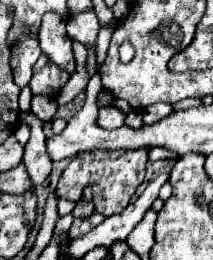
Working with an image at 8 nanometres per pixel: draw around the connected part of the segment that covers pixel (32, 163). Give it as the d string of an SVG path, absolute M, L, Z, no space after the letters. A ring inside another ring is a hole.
M21 113L19 115L21 123L27 123L31 127L31 139L25 145L25 167L29 171L29 177L33 185L41 185L49 173L51 173L51 157L45 149L45 135L43 135L43 121L39 121L33 113Z

